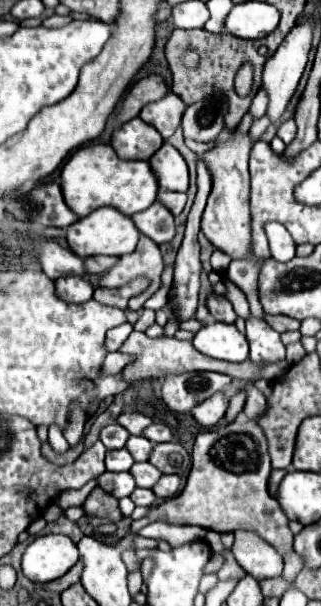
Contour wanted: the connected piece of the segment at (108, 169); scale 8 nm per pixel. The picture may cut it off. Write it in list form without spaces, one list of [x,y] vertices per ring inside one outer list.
[[[93,143],[77,149],[67,159],[61,171],[63,199],[67,207],[79,217],[85,217],[91,211],[105,205],[115,207],[117,211],[131,217],[147,209],[149,205],[153,205],[159,189],[155,187],[155,181],[157,179],[147,161],[123,161],[117,157],[111,145],[103,145],[103,143]]]

